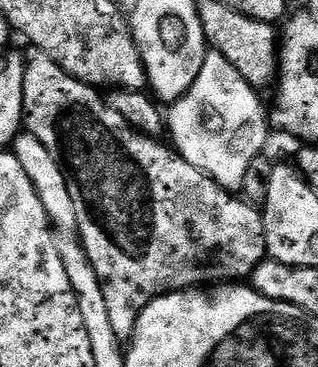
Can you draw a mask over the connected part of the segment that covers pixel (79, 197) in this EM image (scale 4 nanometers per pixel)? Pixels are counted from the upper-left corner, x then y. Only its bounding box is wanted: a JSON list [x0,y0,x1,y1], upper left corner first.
[23,50,267,342]

